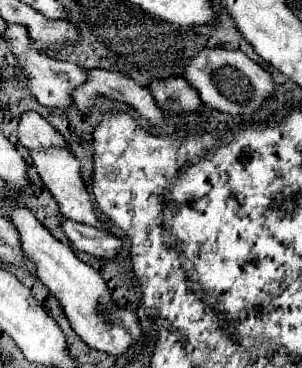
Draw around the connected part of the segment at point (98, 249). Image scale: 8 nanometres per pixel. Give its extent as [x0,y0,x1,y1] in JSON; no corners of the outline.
[62,220,122,260]

